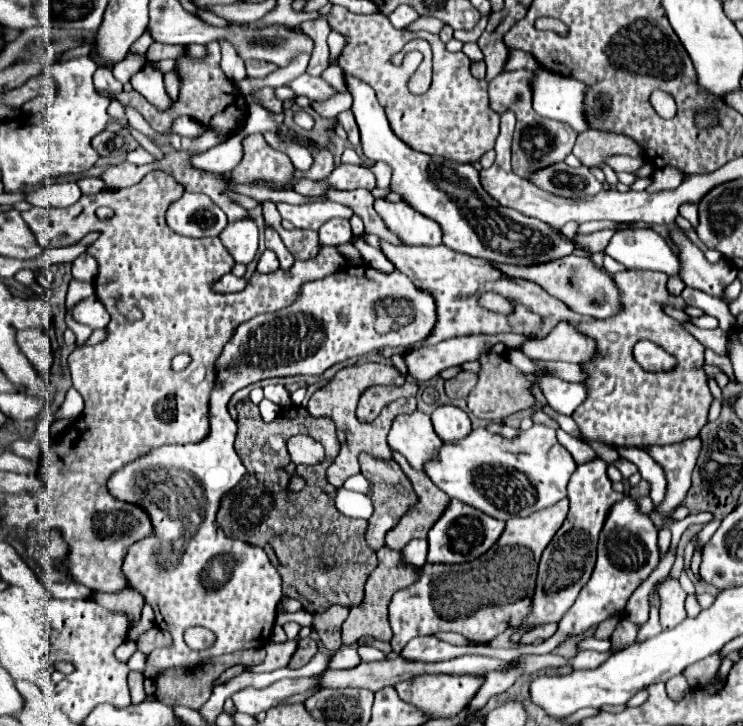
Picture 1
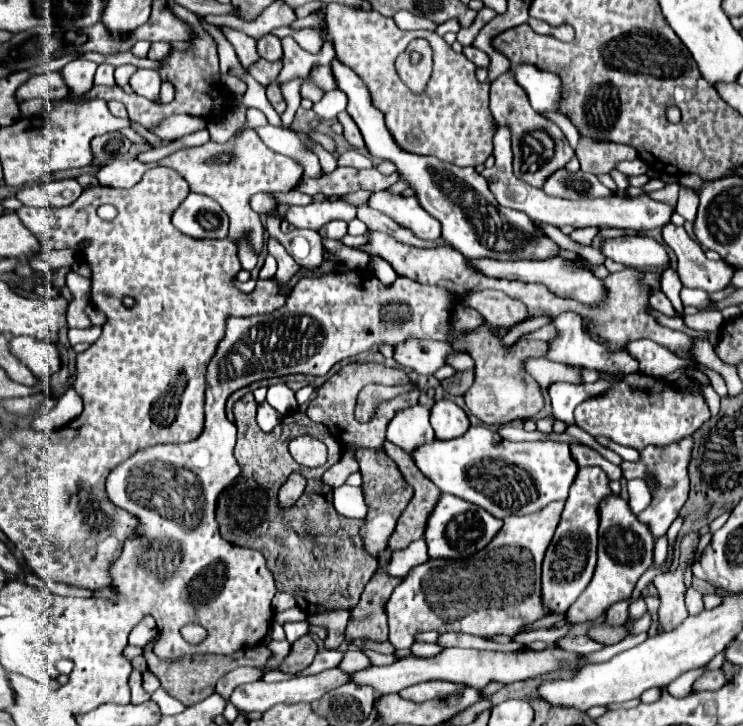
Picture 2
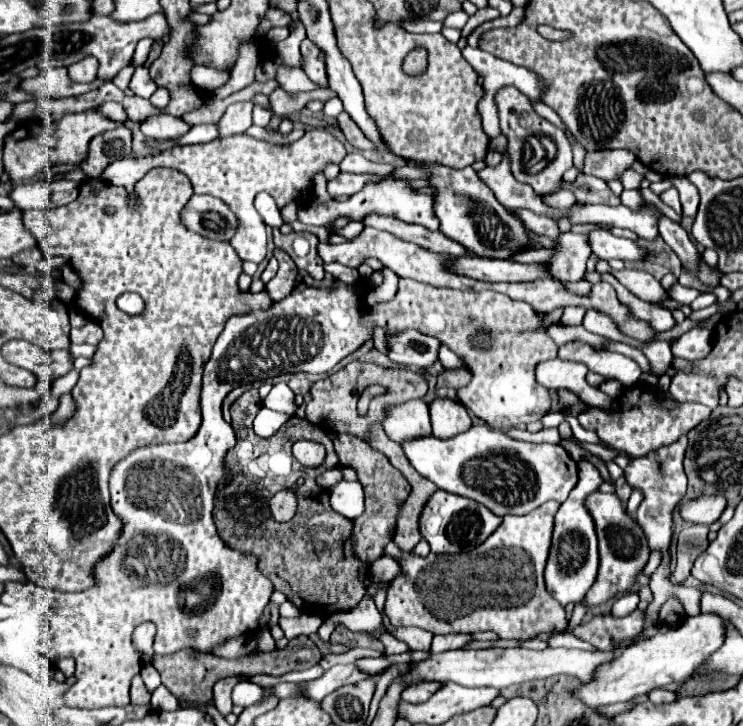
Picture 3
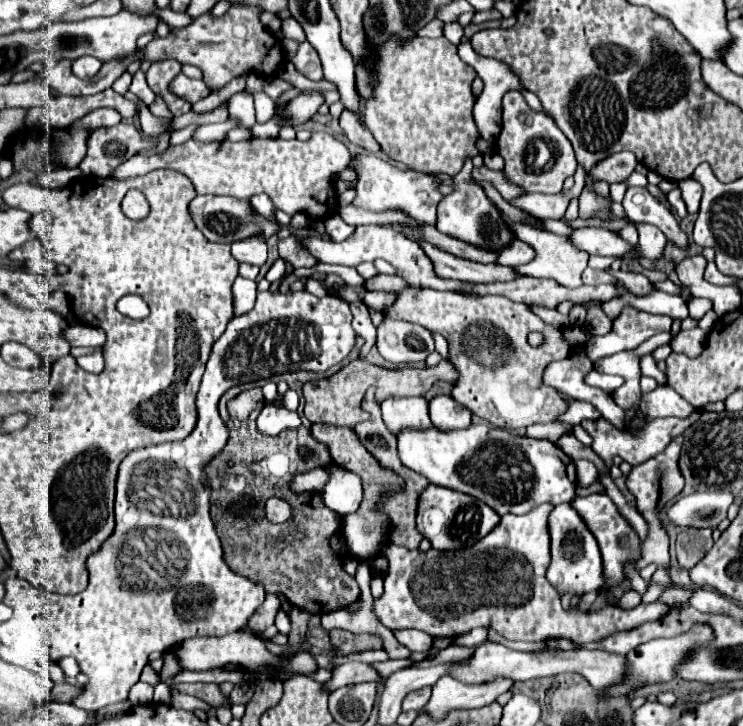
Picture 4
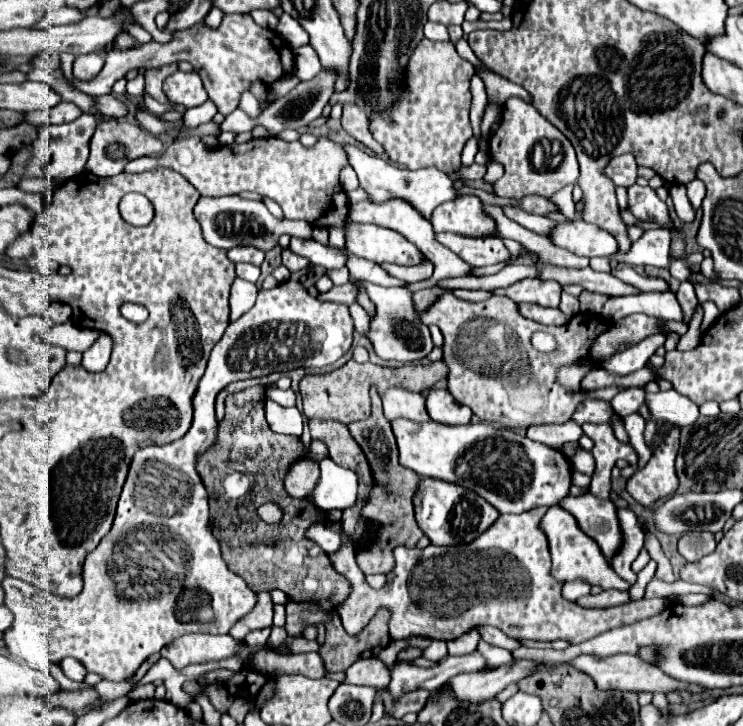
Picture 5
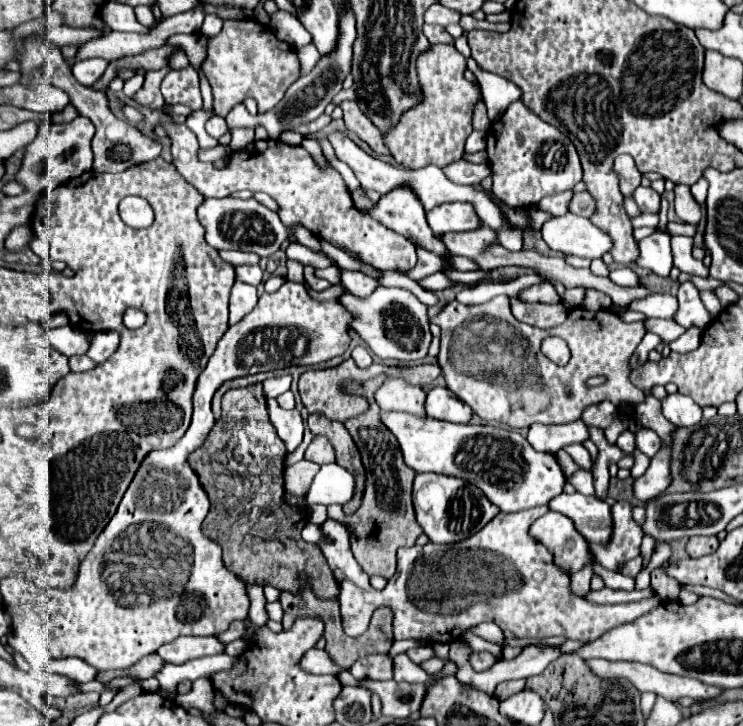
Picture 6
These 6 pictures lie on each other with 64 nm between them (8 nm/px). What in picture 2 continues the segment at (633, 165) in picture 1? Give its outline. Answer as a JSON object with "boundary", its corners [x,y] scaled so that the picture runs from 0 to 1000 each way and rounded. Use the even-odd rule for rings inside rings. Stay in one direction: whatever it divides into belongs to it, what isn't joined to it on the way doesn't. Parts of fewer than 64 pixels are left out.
{"boundary":[[[859,218],[859,220],[851,220],[851,223],[834,223],[832,234],[840,237],[840,240],[845,240],[845,242],[859,242],[859,240],[869,240],[872,226]]]}

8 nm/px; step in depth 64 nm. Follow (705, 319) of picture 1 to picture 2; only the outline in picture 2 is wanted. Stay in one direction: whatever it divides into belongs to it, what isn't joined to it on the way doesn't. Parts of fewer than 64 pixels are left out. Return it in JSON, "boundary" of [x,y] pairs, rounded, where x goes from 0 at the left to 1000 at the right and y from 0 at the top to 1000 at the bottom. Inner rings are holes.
{"boundary":[[[939,430],[934,435],[921,435],[921,446],[931,455],[945,455],[945,457],[966,457],[972,449],[974,438],[969,430]]]}

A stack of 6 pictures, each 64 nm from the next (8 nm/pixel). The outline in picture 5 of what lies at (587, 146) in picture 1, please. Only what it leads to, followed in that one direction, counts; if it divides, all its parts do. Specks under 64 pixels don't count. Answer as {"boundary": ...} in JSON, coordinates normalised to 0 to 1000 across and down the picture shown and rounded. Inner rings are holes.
{"boundary":[[[837,212],[821,220],[821,226],[816,229],[816,240],[824,245],[824,251],[829,256],[837,259],[848,259],[851,253],[856,253],[859,245],[859,229],[851,212]]]}

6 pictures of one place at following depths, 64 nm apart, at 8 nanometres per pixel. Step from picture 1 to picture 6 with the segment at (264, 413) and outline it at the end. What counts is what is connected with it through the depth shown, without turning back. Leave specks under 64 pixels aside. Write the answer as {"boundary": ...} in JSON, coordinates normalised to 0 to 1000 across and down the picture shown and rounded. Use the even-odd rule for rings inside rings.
{"boundary":[[[369,548],[361,551],[361,567],[363,579],[374,592],[374,601],[382,606],[388,625],[393,625],[409,601],[409,587],[406,587],[406,573],[401,565],[380,565]]]}

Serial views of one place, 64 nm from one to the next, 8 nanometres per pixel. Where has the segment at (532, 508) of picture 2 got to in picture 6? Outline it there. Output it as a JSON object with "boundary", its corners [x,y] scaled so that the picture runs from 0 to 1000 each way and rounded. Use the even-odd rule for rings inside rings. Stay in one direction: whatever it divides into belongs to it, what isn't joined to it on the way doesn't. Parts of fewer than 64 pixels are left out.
{"boundary":[[[514,567],[511,579],[533,601],[546,631],[544,636],[552,645],[560,650],[590,650],[624,658],[641,667],[676,705],[729,697],[756,680],[762,661],[748,628],[721,623],[697,595],[665,587],[608,584],[546,567]]]}

